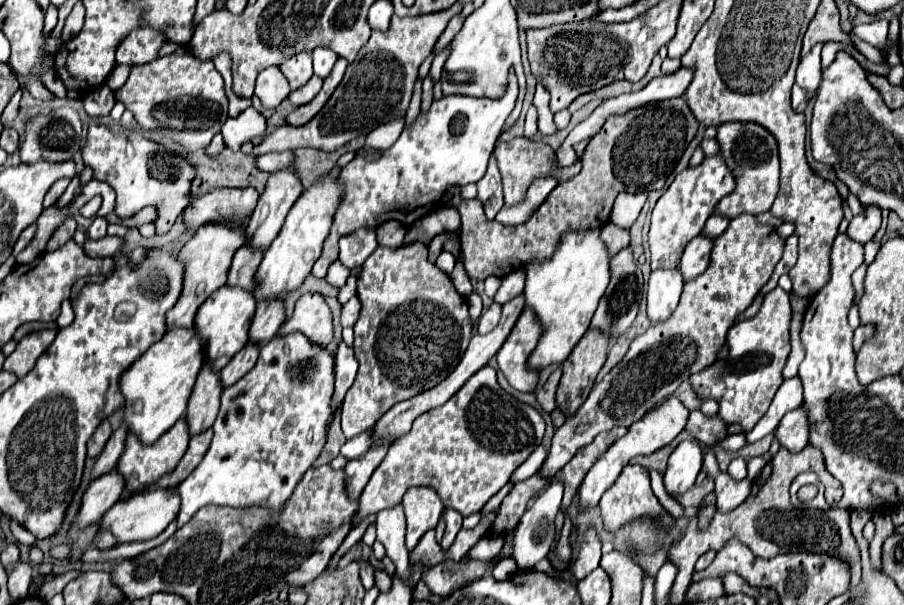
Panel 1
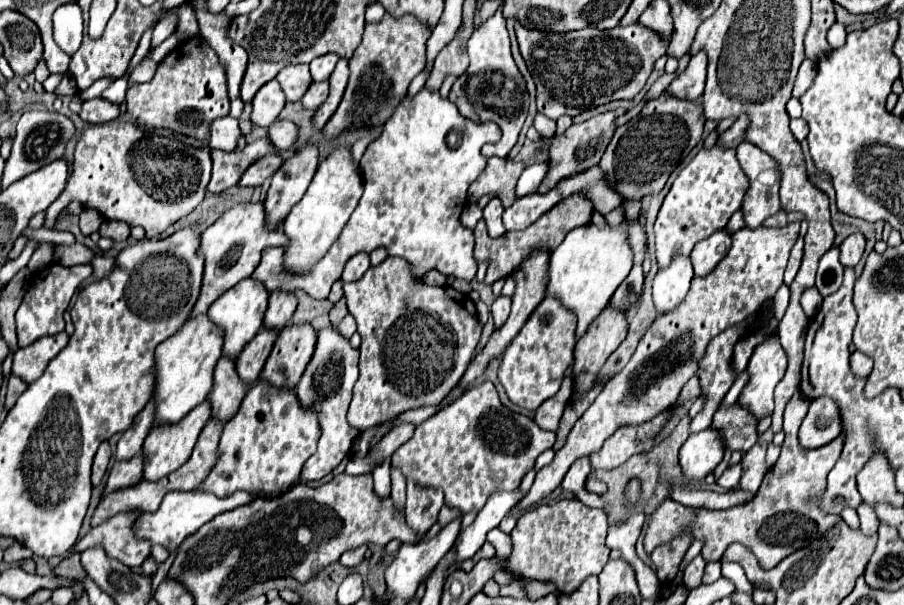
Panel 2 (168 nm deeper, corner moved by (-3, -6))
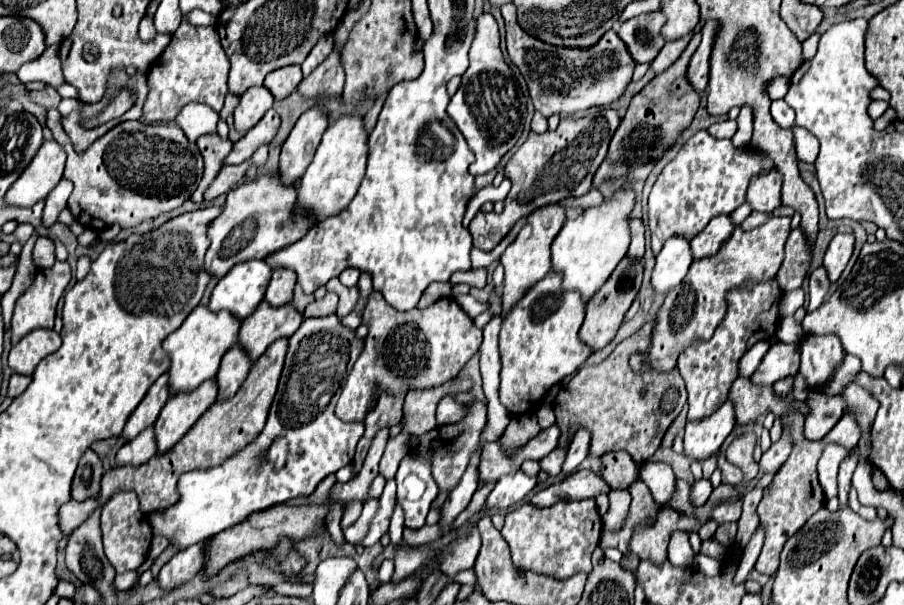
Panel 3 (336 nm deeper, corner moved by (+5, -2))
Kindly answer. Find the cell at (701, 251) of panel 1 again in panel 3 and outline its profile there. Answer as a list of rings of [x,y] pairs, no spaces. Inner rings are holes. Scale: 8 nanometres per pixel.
[[[716,216],[710,220],[710,224],[692,238],[692,254],[694,260],[700,260],[704,256],[712,256],[720,250],[720,246],[732,236],[736,224],[730,220],[730,216]]]

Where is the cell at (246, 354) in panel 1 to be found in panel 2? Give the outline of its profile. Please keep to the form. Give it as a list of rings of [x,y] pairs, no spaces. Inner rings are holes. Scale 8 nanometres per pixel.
[[[260,330],[254,340],[250,340],[246,344],[246,350],[240,352],[240,356],[236,358],[236,372],[238,376],[248,382],[248,384],[254,384],[270,356],[270,350],[274,346],[274,340],[276,340],[276,334],[268,334],[268,330]]]

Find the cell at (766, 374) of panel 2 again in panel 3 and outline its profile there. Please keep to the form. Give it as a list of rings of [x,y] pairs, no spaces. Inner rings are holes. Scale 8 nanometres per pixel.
[[[774,344],[766,356],[762,358],[758,370],[754,372],[752,380],[764,386],[772,386],[776,380],[794,376],[800,366],[800,352],[796,344]]]

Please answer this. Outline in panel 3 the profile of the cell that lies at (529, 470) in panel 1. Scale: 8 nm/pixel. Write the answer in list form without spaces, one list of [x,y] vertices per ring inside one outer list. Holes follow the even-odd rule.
[[[566,446],[560,448],[560,450],[556,448],[556,450],[550,452],[546,458],[542,458],[542,460],[540,460],[542,470],[548,472],[550,476],[558,476],[558,474],[562,472],[562,464],[564,464],[564,458],[566,458],[566,450],[568,450]]]

